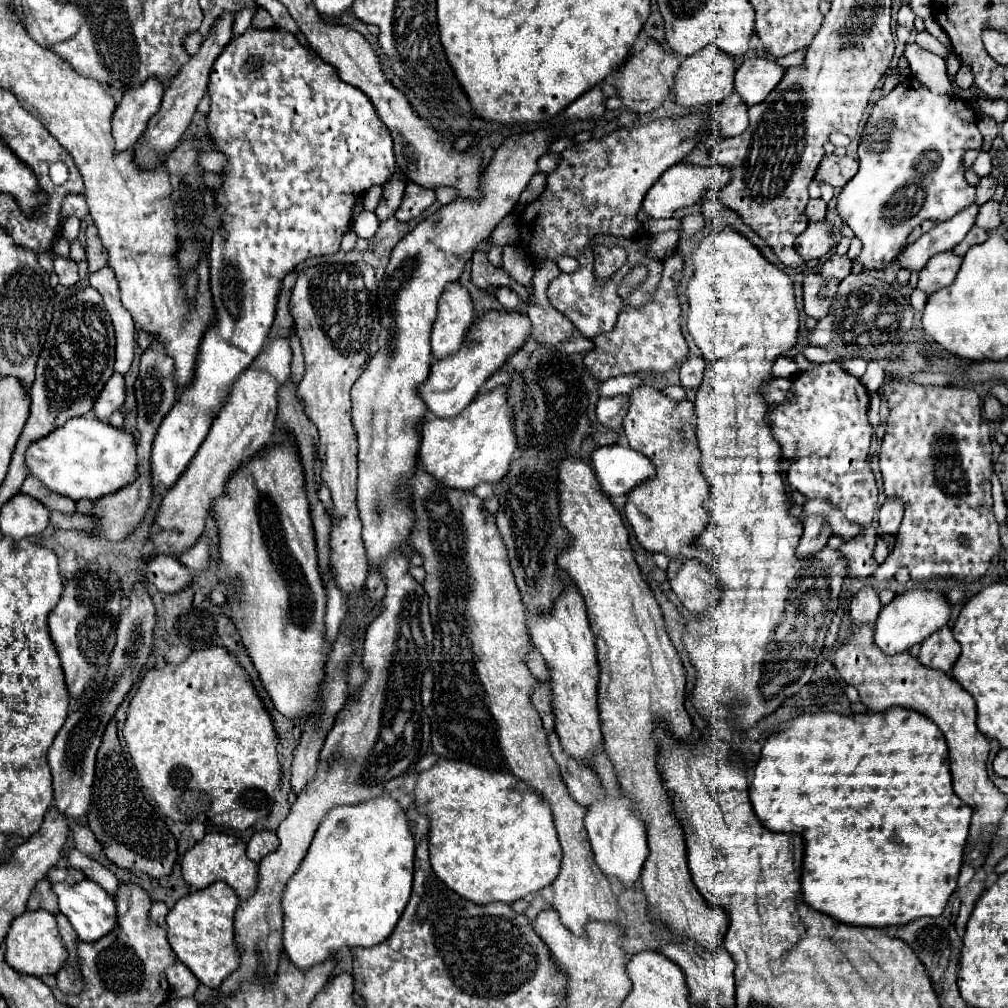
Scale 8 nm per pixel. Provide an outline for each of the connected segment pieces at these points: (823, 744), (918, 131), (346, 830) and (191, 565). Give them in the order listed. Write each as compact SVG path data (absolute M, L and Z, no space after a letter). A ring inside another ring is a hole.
M890 707L880 713L806 713L798 715L790 721L780 723L782 727L766 741L760 761L754 767L754 779L750 783L750 801L762 825L776 833L796 833L804 839L804 873L802 873L802 891L804 899L810 907L832 915L834 919L848 925L862 927L890 927L890 925L906 925L918 917L938 917L944 913L948 897L956 889L962 855L968 841L970 817L972 811L966 803L958 799L950 783L950 767L948 767L948 747L944 743L942 731L922 713Z
M908 77L892 93L880 97L868 117L858 147L858 173L844 185L838 195L838 215L864 243L858 261L866 269L884 269L906 247L906 239L922 221L948 221L958 211L976 201L976 189L964 179L962 155L968 149L982 145L982 135L976 127L976 111L956 95L936 95L916 77Z
M390 795L326 813L302 867L286 885L284 951L290 961L308 969L340 949L372 947L388 939L410 899L414 845L406 811Z
M200 539L192 551L186 551L182 555L178 555L178 561L182 565L186 565L190 571L204 571L208 569L210 565L210 555L208 555L208 547L210 547L210 541L208 539Z

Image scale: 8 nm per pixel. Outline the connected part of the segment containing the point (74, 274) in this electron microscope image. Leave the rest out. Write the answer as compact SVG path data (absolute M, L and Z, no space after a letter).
M54 257L54 271L58 273L60 277L60 285L64 287L72 287L80 281L80 275L78 275L78 265L70 259L64 259L64 257Z

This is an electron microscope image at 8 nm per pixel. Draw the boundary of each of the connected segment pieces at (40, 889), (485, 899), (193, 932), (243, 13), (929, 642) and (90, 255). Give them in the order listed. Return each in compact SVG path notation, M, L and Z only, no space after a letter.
M48 879L38 881L36 889L32 891L32 895L30 895L30 899L28 899L28 907L26 907L26 909L28 909L28 911L46 909L46 911L50 911L50 913L60 913L60 909L58 909L58 897L54 897Z
M444 759L420 773L414 803L430 817L430 863L434 873L472 903L514 903L552 885L560 873L562 849L550 805L510 773Z
M216 881L206 889L182 897L168 913L168 943L176 957L196 975L200 983L218 989L220 983L238 969L240 947L236 945L234 913L240 905L238 895L224 881Z
M246 7L246 9L240 9L240 11L236 13L236 21L234 21L234 35L244 33L244 31L252 25L252 17L254 17L256 11L258 11L258 7Z
M942 627L922 643L918 659L922 665L930 669L940 669L944 673L950 673L958 655L960 655L960 643L952 637L950 627Z
M88 225L86 229L86 261L88 261L88 271L94 273L108 263L106 249L98 237L98 229L94 225Z

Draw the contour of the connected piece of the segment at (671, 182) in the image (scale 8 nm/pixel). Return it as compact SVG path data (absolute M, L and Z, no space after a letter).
M678 163L674 167L670 167L666 173L662 173L662 177L652 185L652 189L646 193L642 209L654 217L654 219L662 219L662 217L672 217L672 213L676 209L688 207L698 203L706 191L710 189L724 189L730 183L730 173L726 167L716 165L716 167L698 167L694 163Z

